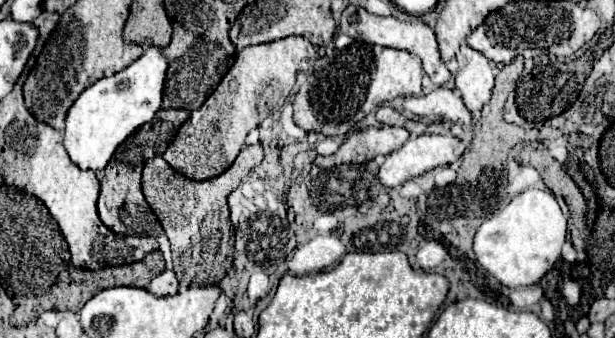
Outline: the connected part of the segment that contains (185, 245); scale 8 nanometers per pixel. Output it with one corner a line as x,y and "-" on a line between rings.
260,143
248,145
222,175
206,181
186,179
184,175
176,173
160,155
146,161
142,171
142,191
148,205
160,219
166,235
170,237
174,273
178,275
182,287
190,287
192,281
196,281
198,269
200,285
214,285
232,269
235,239
226,199
250,173
250,169
256,167
263,158

